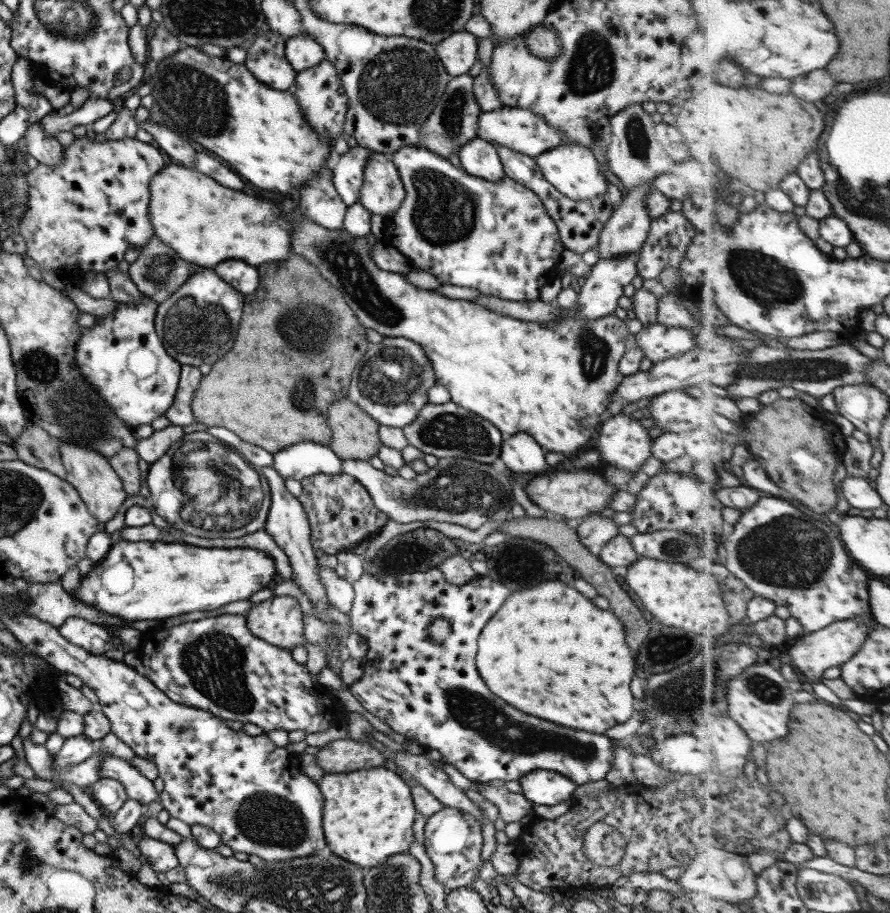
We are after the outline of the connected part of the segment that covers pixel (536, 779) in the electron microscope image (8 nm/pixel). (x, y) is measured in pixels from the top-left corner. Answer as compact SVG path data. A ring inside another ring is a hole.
M529 771L518 779L520 793L531 804L553 806L558 802L571 802L571 794L578 784L553 771Z

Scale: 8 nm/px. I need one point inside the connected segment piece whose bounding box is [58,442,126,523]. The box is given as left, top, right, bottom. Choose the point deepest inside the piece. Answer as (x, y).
(89, 473)

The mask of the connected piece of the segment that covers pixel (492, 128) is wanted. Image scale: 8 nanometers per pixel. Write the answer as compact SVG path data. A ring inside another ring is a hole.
M501 106L492 111L480 112L477 119L476 137L485 140L495 147L511 148L513 152L519 152L531 158L559 145L567 144L567 138L563 138L563 132L549 126L541 116L537 116L527 108L513 108Z

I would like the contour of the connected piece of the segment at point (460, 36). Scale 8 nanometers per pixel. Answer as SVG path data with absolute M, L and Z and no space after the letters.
M454 32L434 45L437 58L445 72L459 76L468 72L477 58L478 38L470 32Z

